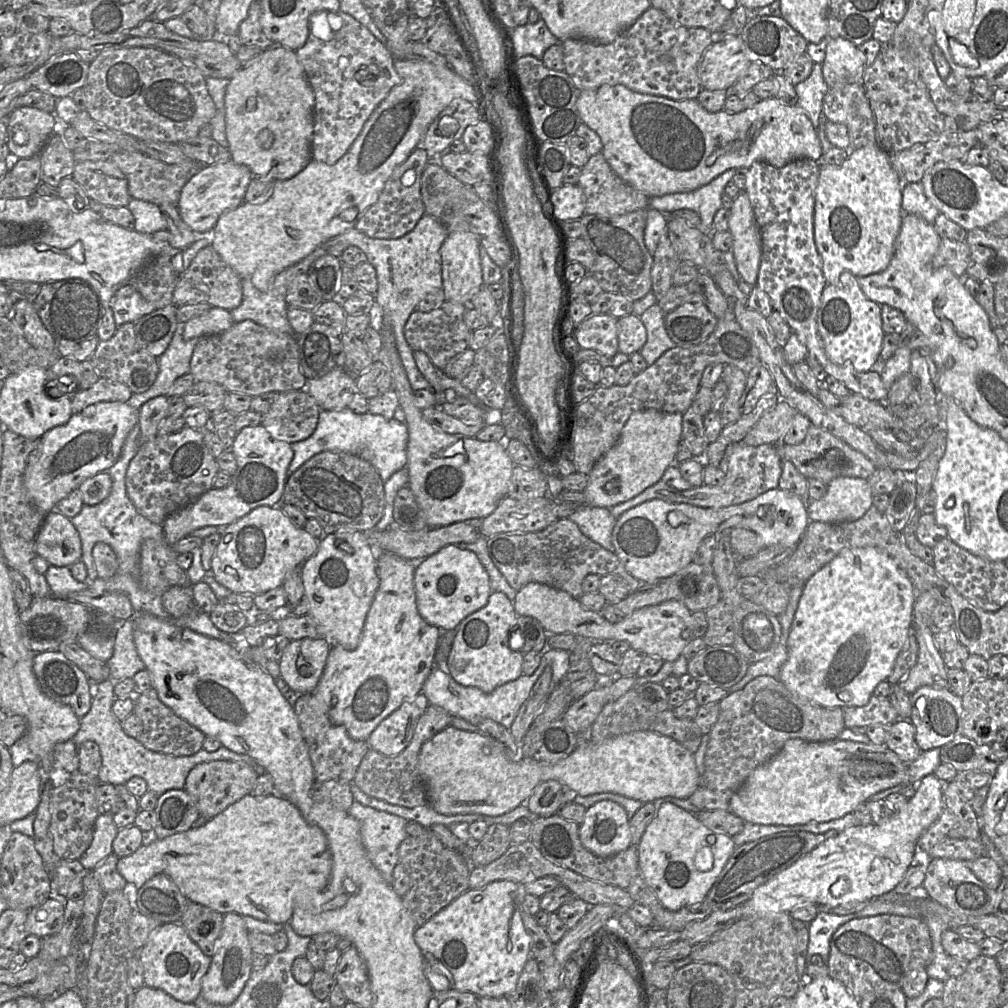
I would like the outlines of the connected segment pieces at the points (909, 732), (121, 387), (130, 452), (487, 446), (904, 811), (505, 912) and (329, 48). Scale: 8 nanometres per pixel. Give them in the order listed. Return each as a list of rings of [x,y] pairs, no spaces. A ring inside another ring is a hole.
[[[898,719],[887,727],[884,744],[904,763],[913,762],[922,752],[915,741],[915,728],[907,719]]]
[[[100,377],[90,388],[75,392],[71,398],[72,412],[79,413],[89,405],[98,402],[128,402],[132,394],[133,392],[126,384]]]
[[[139,422],[126,437],[121,454],[115,464],[107,471],[112,478],[112,489],[109,496],[97,505],[83,505],[81,511],[70,519],[77,529],[82,545],[81,561],[87,568],[88,587],[97,591],[116,591],[126,595],[132,604],[134,613],[149,613],[164,620],[173,618],[164,609],[161,599],[163,591],[143,589],[139,583],[139,561],[141,544],[145,539],[164,540],[162,525],[154,524],[139,514],[127,494],[126,473],[130,461],[139,449]],[[98,542],[111,546],[118,560],[116,573],[108,579],[100,579],[92,556],[92,549]]]
[[[383,327],[381,334],[383,346],[375,360],[380,360],[391,372],[393,389],[406,416],[408,486],[428,527],[439,528],[467,519],[484,519],[507,497],[515,465],[505,449],[505,442],[448,434],[428,423],[415,404],[414,390],[398,353],[394,332]]]
[[[934,774],[927,775],[916,785],[914,796],[908,799],[907,804],[897,810],[896,814],[885,823],[860,824],[825,840],[808,854],[759,886],[747,901],[739,905],[741,906],[741,917],[765,916],[780,912],[789,913],[806,904],[835,908],[851,902],[870,902],[894,891],[903,880],[909,867],[915,863],[918,857],[921,857],[918,849],[919,837],[945,809],[943,784]]]
[[[511,880],[494,881],[479,889],[469,888],[430,918],[426,923],[416,928],[414,939],[424,956],[427,979],[434,991],[454,989],[458,991],[471,992],[477,997],[501,997],[507,996],[515,989],[519,976],[526,962],[530,958],[531,937],[527,933],[522,920],[522,902],[525,895],[526,893],[524,892],[523,885]]]
[[[328,10],[311,15],[308,39],[295,53],[315,97],[311,159],[333,164],[349,150],[372,112],[399,83],[393,55],[353,17]]]

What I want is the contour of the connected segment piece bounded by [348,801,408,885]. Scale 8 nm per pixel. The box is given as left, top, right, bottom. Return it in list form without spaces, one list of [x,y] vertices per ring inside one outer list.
[[[357,801],[353,802],[348,813],[360,824],[362,841],[370,860],[392,885],[393,870],[399,862],[398,848],[408,836],[408,820]]]

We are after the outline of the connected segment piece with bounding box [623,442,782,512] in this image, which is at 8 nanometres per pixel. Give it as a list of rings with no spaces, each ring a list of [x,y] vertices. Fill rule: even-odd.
[[[742,442],[734,443],[732,452],[725,465],[725,477],[722,484],[714,486],[703,484],[688,490],[678,490],[660,480],[646,488],[634,498],[623,502],[625,512],[653,499],[712,509],[725,508],[752,500],[770,489],[778,488],[779,478],[782,472],[782,460],[777,453],[776,445],[777,444],[763,444],[759,446],[749,446]]]

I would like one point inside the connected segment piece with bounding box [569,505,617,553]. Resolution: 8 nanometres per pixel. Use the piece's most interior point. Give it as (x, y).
(597, 523)

